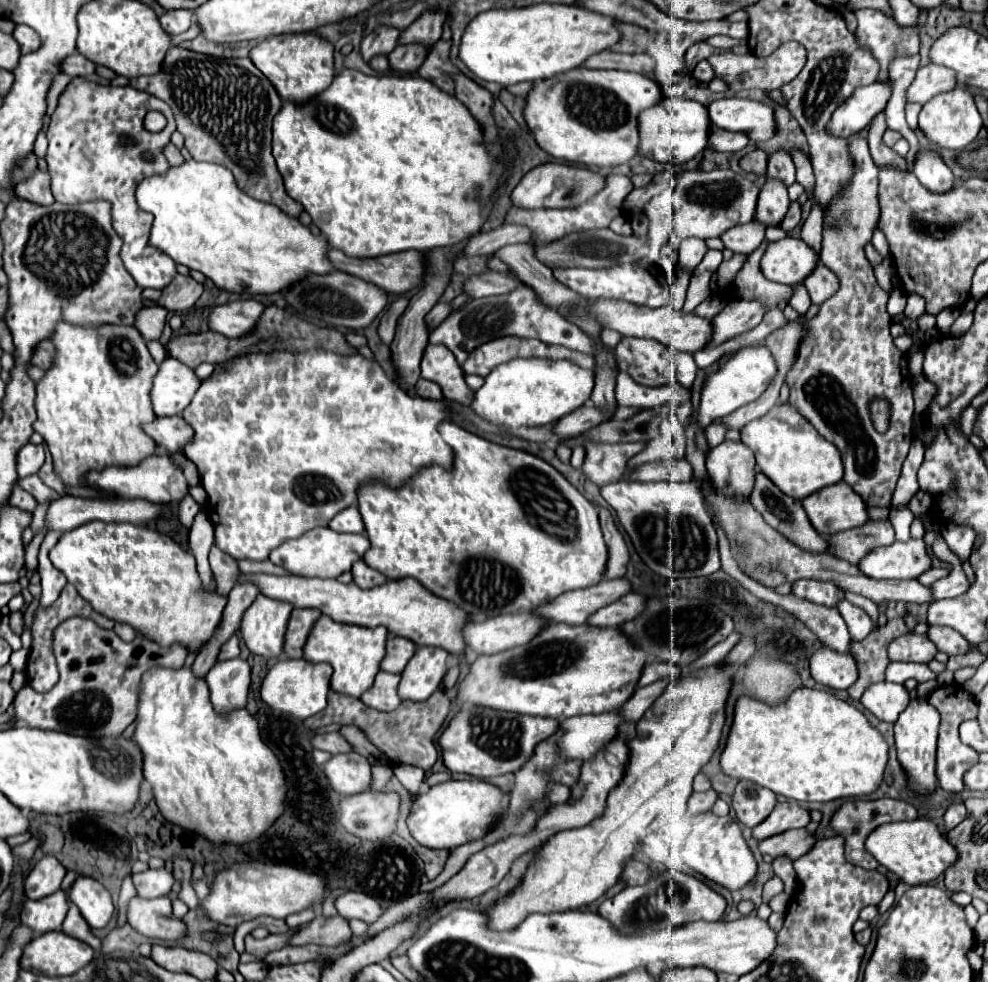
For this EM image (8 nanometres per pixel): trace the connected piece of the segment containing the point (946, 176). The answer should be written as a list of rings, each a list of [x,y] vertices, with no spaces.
[[[921,148],[915,156],[915,162],[911,166],[911,172],[917,176],[917,180],[931,192],[943,194],[949,192],[955,184],[955,176],[951,168],[943,162],[943,158],[931,150],[931,148]]]

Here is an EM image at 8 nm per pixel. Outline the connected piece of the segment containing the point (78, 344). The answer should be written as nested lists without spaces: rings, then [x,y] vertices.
[[[59,324],[51,340],[57,354],[53,368],[49,368],[45,378],[37,382],[37,420],[33,428],[43,436],[43,442],[53,456],[53,470],[59,480],[67,486],[89,486],[83,476],[91,470],[103,470],[107,466],[137,466],[147,456],[153,456],[157,444],[143,432],[143,424],[157,418],[149,392],[159,366],[151,358],[139,330],[133,326],[103,326],[89,330]]]

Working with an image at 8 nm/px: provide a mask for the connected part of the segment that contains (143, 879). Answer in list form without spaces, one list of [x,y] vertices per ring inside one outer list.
[[[167,868],[147,870],[141,874],[133,874],[133,884],[139,898],[159,898],[167,896],[173,886],[173,874]]]

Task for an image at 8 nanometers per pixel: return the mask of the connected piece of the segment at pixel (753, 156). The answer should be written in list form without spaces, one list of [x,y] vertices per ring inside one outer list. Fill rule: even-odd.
[[[755,148],[753,152],[749,152],[749,154],[741,160],[741,168],[747,170],[747,172],[765,174],[765,172],[767,172],[767,158],[769,158],[769,152],[767,152],[767,150]]]

